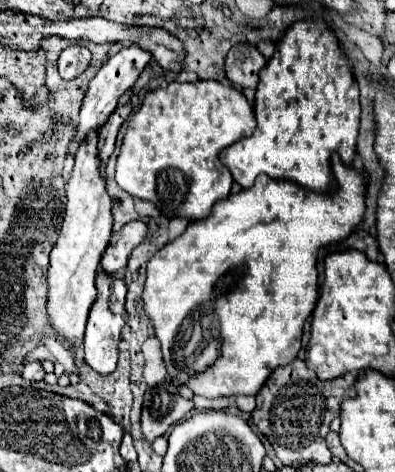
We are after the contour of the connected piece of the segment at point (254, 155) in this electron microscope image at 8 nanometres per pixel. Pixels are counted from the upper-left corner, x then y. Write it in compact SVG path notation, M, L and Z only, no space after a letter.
M321 18L299 20L277 42L275 54L259 72L259 84L255 92L255 132L225 148L219 158L231 170L233 180L243 188L253 186L255 174L267 174L269 178L293 180L305 188L327 192L335 186L329 164L331 154L337 152L343 164L353 164L359 134L359 112L359 86L351 72L347 54L339 48L337 36Z

